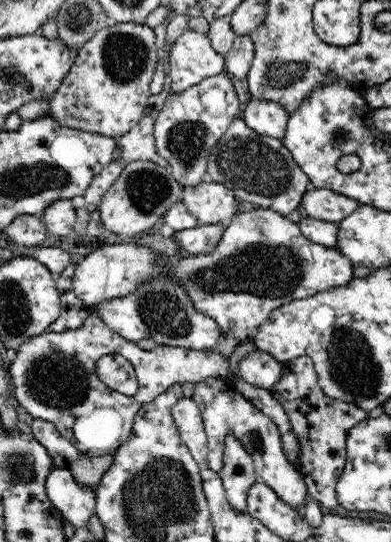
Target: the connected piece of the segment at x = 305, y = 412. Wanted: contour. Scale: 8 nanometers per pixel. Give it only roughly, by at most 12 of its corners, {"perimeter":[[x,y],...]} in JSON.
{"perimeter":[[314,363],[282,364],[269,391],[299,442],[297,470],[339,506],[346,435],[368,412],[325,395]]}

